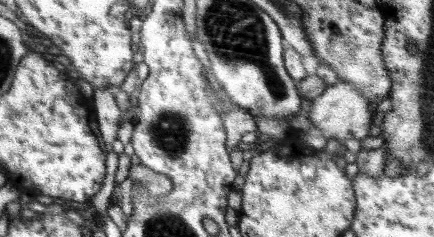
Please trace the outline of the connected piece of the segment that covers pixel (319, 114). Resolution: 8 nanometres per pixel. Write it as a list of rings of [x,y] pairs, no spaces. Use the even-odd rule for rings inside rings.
[[[341,80],[332,86],[327,86],[319,97],[312,100],[309,110],[309,119],[315,130],[324,132],[328,140],[333,138],[341,143],[347,139],[363,140],[363,137],[367,137],[371,129],[369,117],[371,117],[371,109],[369,109],[369,103],[363,99],[363,92],[352,83],[345,83]]]

